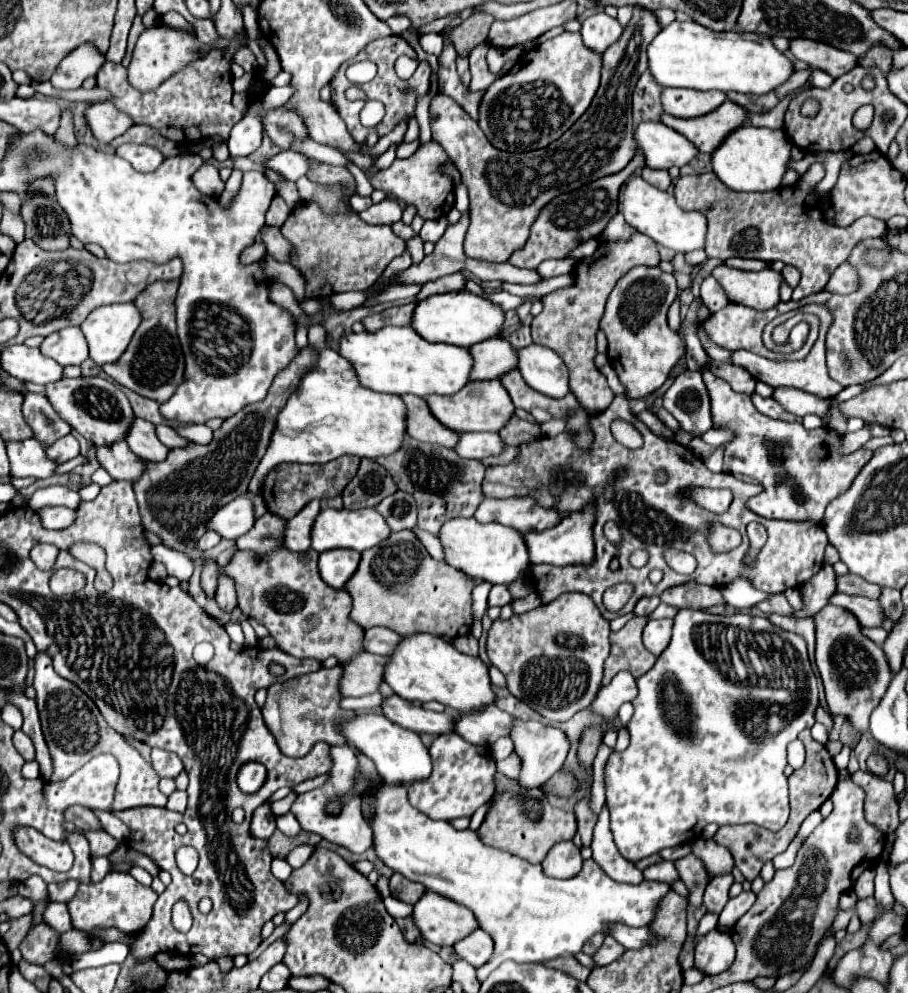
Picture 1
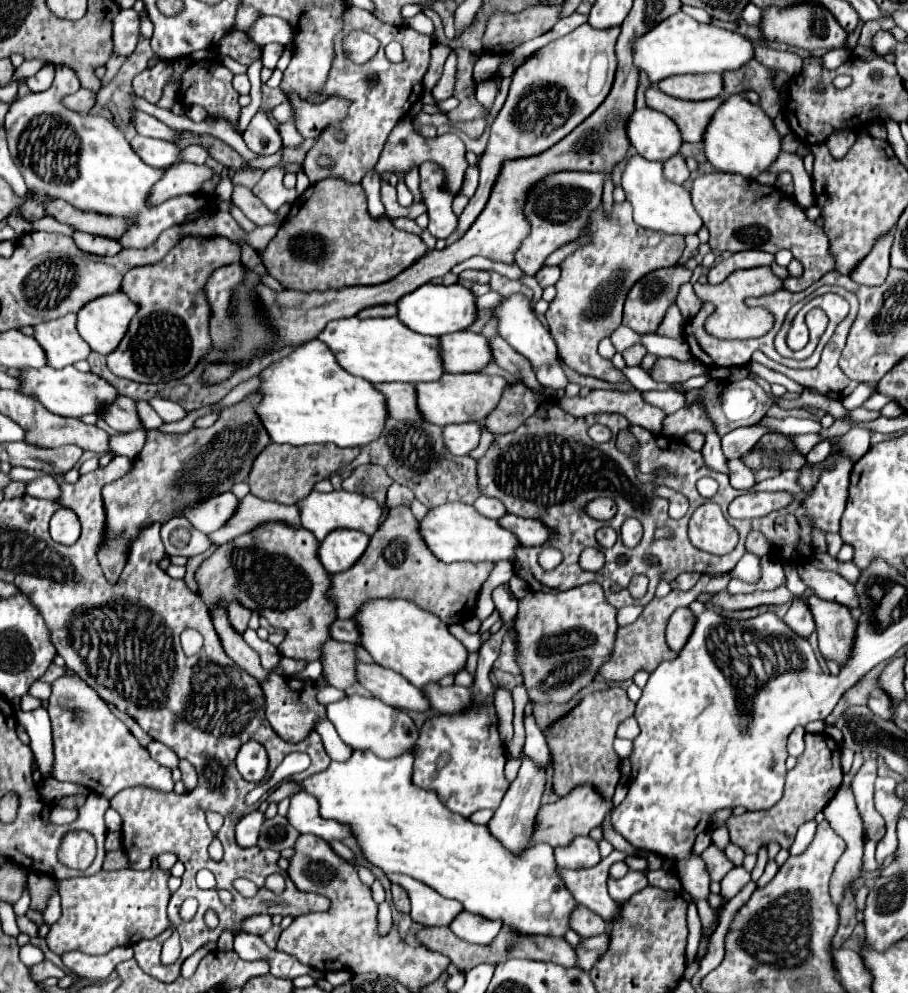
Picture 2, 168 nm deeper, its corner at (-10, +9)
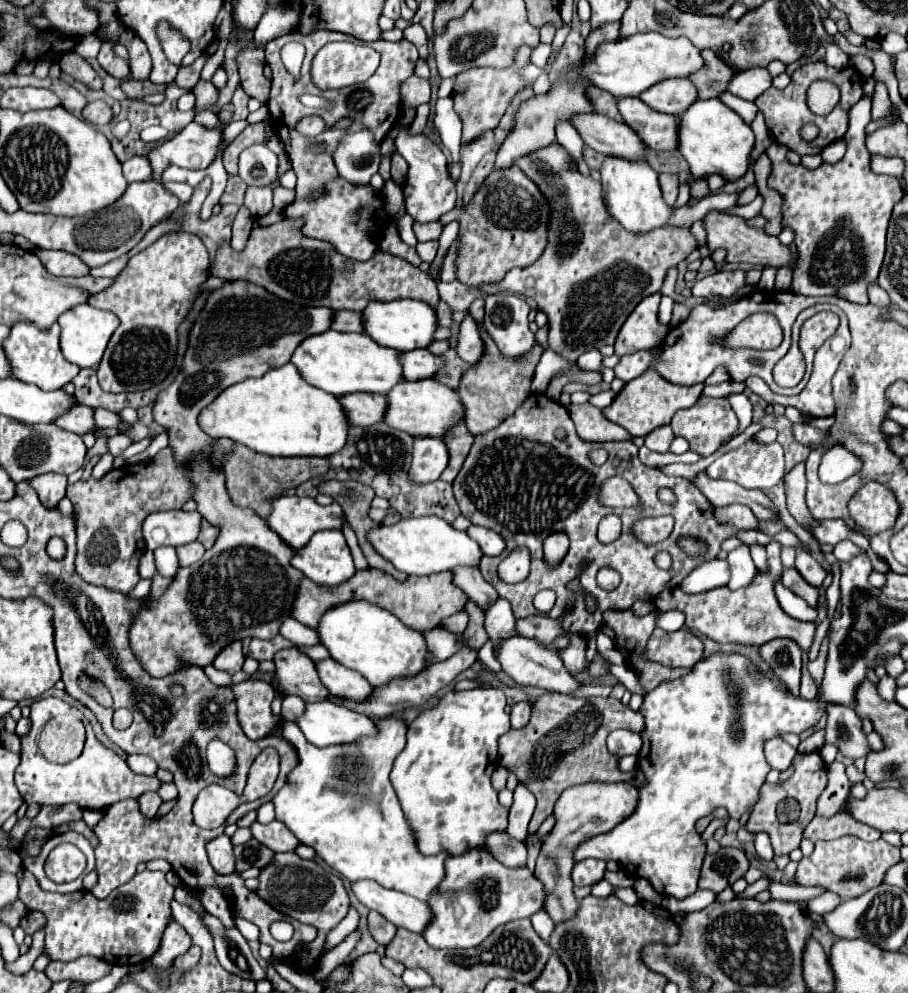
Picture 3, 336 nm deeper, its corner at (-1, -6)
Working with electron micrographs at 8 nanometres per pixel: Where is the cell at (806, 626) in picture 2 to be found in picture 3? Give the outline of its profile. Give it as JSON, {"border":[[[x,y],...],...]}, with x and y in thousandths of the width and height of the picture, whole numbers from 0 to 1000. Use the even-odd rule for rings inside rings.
{"border":[[[850,644],[837,652],[837,660],[852,680],[866,688],[874,698],[881,692],[881,668],[883,656],[872,644]]]}

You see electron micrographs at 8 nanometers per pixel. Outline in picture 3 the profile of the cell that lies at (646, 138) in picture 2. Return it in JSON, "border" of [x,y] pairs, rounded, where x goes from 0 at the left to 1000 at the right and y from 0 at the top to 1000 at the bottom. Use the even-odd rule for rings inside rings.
{"border":[[[648,114],[630,118],[630,126],[637,130],[648,148],[665,156],[711,162],[711,152],[714,152],[711,144],[707,144],[700,132],[694,132],[689,124],[681,124],[661,114]]]}

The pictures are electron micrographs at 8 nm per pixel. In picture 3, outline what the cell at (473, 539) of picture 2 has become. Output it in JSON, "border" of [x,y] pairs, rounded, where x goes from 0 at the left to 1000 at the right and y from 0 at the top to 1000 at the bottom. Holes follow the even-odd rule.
{"border":[[[485,521],[441,523],[436,529],[421,529],[416,533],[410,533],[405,537],[405,543],[412,553],[419,555],[419,559],[432,565],[434,571],[438,575],[445,575],[447,579],[476,579],[496,575],[507,569],[529,571],[529,563],[533,561],[526,547],[518,539],[513,539],[513,535],[500,533]]]}

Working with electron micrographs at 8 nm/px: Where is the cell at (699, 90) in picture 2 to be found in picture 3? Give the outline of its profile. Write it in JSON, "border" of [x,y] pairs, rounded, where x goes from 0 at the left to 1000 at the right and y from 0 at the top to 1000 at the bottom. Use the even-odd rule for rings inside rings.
{"border":[[[733,80],[709,92],[705,100],[720,112],[749,116],[769,100],[769,90],[756,80]]]}

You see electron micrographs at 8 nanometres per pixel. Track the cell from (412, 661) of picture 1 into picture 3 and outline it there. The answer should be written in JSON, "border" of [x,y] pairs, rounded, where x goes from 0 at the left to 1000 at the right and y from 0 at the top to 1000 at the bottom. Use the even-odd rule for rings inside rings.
{"border":[[[388,605],[363,613],[352,623],[350,637],[368,666],[399,678],[412,692],[427,690],[434,684],[456,682],[474,672],[467,639],[405,605]]]}

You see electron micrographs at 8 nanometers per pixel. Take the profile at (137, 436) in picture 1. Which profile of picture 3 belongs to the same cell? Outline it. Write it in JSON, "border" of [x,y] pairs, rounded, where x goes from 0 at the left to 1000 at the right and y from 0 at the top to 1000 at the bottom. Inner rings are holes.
{"border":[[[84,408],[84,410],[79,410],[73,418],[64,420],[59,426],[62,426],[64,430],[68,430],[68,432],[73,432],[73,434],[79,434],[79,436],[86,436],[86,438],[93,438],[93,436],[106,432],[104,412],[101,412],[101,410],[95,410],[95,408]]]}

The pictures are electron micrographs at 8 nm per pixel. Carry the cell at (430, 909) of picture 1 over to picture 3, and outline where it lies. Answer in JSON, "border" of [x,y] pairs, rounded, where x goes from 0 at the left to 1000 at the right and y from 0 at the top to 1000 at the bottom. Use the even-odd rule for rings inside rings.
{"border":[[[392,887],[388,897],[399,911],[421,919],[436,934],[445,934],[454,940],[465,940],[476,927],[476,915],[460,905],[419,893],[414,887]]]}

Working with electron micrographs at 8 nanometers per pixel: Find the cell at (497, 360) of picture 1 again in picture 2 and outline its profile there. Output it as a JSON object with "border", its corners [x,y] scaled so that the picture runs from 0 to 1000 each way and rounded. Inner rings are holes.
{"border":[[[499,334],[483,340],[486,367],[490,375],[528,375],[541,361],[536,340],[523,334]]]}

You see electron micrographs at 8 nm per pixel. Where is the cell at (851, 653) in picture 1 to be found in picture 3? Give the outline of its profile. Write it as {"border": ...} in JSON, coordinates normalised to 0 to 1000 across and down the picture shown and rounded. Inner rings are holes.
{"border":[[[848,545],[844,549],[844,557],[846,557],[846,569],[848,569],[848,577],[835,577],[835,581],[830,583],[830,587],[822,593],[813,593],[813,595],[804,595],[802,591],[791,591],[778,597],[769,597],[769,599],[758,599],[749,593],[742,595],[729,595],[720,607],[727,613],[747,613],[756,619],[756,631],[760,635],[773,637],[786,646],[795,646],[795,648],[819,648],[819,650],[839,650],[852,641],[870,641],[874,644],[885,656],[892,654],[896,639],[899,639],[899,631],[901,627],[894,625],[879,625],[870,619],[866,619],[861,615],[861,611],[857,609],[855,601],[852,601],[852,583],[859,581],[861,577],[861,565],[859,565],[859,555],[861,549],[857,545]]]}

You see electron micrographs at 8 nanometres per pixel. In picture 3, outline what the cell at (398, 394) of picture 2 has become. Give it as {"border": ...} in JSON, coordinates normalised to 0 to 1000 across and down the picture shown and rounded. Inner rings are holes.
{"border":[[[414,396],[377,398],[374,406],[379,414],[383,414],[385,426],[396,430],[410,430],[414,426],[423,426],[423,414],[427,412],[425,400]]]}

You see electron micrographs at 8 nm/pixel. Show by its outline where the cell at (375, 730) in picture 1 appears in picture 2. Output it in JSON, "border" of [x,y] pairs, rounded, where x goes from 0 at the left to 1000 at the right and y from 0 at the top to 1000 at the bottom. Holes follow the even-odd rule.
{"border":[[[387,699],[373,707],[360,709],[360,723],[367,727],[373,743],[380,749],[384,749],[387,753],[400,753],[400,755],[415,757],[415,761],[424,761],[424,763],[437,761],[437,757],[444,757],[446,753],[453,755],[461,741],[459,731],[446,717],[433,711],[426,711],[424,707],[411,701]]]}

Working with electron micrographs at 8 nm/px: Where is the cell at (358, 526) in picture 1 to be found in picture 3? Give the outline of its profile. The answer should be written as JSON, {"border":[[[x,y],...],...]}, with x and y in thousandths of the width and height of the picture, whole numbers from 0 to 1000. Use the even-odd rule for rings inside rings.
{"border":[[[313,498],[308,503],[302,505],[300,509],[300,519],[293,523],[293,527],[297,529],[300,535],[304,535],[319,551],[337,551],[339,543],[355,533],[372,533],[377,535],[379,531],[379,515],[372,507],[366,507],[361,511],[350,509],[346,503],[341,501],[326,501],[326,498]]]}

